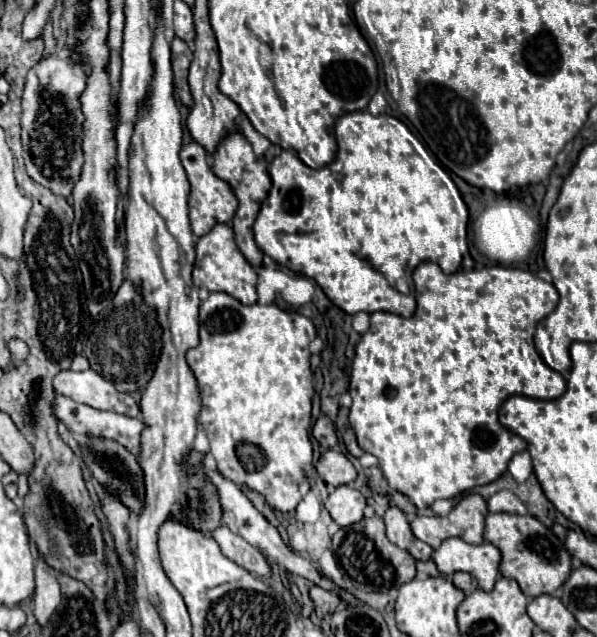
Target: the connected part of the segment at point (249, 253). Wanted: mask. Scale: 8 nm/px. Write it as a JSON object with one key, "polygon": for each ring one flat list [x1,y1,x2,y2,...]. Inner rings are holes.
{"polygon":[[234,132,230,136,224,138,224,142,216,148,216,152,212,154,212,172,230,184,232,192,236,194,240,206,236,210,236,216,232,220,232,230,236,234,236,242,238,242,238,248,242,250,244,258,252,264,252,266,262,266,262,252,260,248,256,246,254,242,254,232,252,232,252,226,254,226,254,220,258,216,258,210,260,210,260,204,262,200,268,196,268,190,272,186,272,180,270,180,270,174,268,174,268,166,264,164,264,160,260,160,254,152,252,152,252,146,250,142,246,140,246,136,242,132]]}

